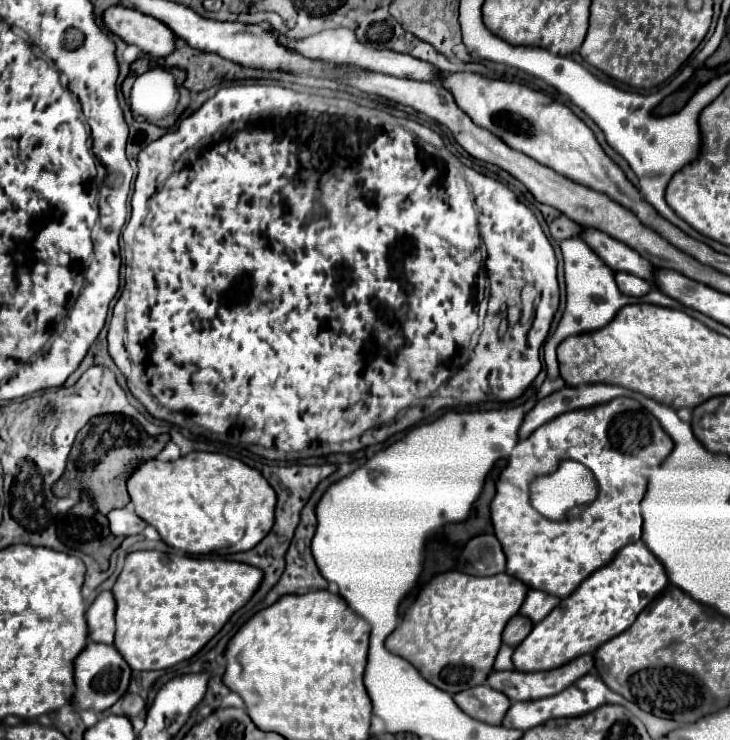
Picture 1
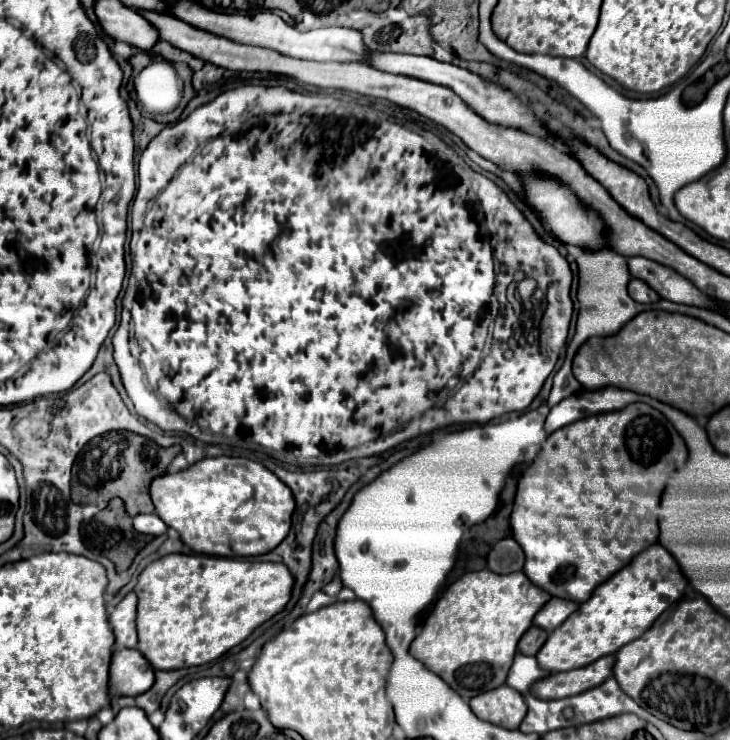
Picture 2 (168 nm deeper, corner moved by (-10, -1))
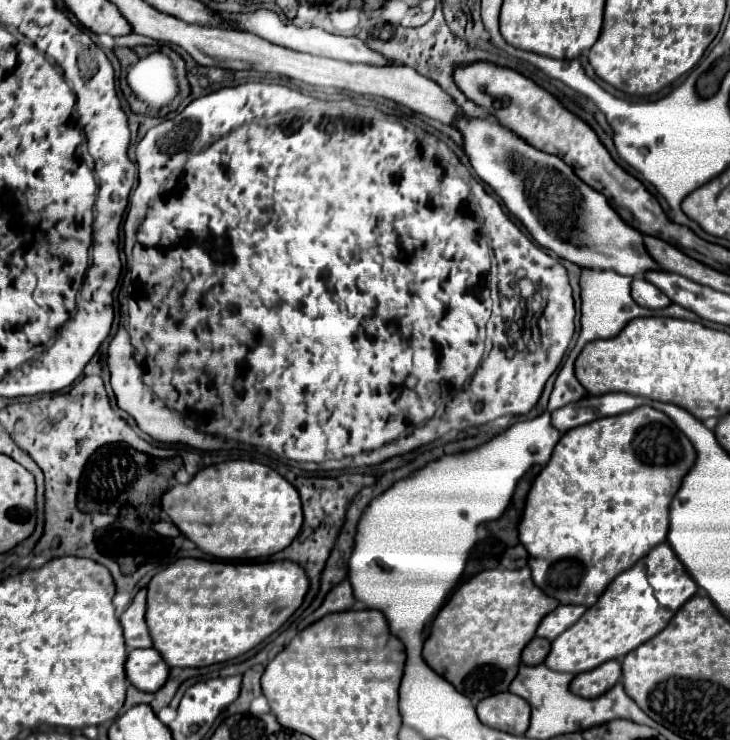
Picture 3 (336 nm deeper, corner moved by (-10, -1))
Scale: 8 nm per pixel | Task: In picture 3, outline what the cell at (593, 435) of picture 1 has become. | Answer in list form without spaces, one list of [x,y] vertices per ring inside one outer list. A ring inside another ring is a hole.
[[[647,405],[567,431],[559,439],[551,461],[533,481],[519,525],[519,541],[529,553],[529,567],[539,589],[561,603],[595,605],[619,573],[633,567],[667,539],[669,503],[695,459],[697,453],[691,441],[675,423]]]

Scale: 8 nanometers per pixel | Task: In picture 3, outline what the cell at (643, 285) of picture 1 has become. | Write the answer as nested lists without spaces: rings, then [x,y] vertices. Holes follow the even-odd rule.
[[[643,277],[633,279],[631,295],[641,307],[647,307],[647,309],[663,309],[671,305],[671,299],[661,289],[657,289],[653,283],[645,281]]]

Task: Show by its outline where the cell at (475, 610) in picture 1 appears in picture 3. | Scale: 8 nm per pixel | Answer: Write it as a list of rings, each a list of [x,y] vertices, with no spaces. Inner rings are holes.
[[[493,569],[493,571],[481,571],[479,575],[465,581],[447,601],[447,605],[439,611],[435,621],[431,623],[431,635],[425,641],[423,647],[423,659],[431,669],[445,677],[459,693],[467,695],[475,705],[491,697],[495,693],[503,693],[509,689],[511,681],[517,675],[519,663],[521,663],[521,651],[523,647],[535,637],[535,631],[541,623],[541,619],[551,613],[559,605],[557,599],[545,595],[531,579],[531,569]]]

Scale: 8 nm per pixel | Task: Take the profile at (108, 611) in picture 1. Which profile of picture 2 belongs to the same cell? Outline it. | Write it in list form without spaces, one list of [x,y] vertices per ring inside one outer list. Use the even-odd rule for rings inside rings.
[[[127,593],[109,615],[109,625],[115,635],[115,649],[135,647],[137,645],[137,631],[135,631],[135,593]]]

